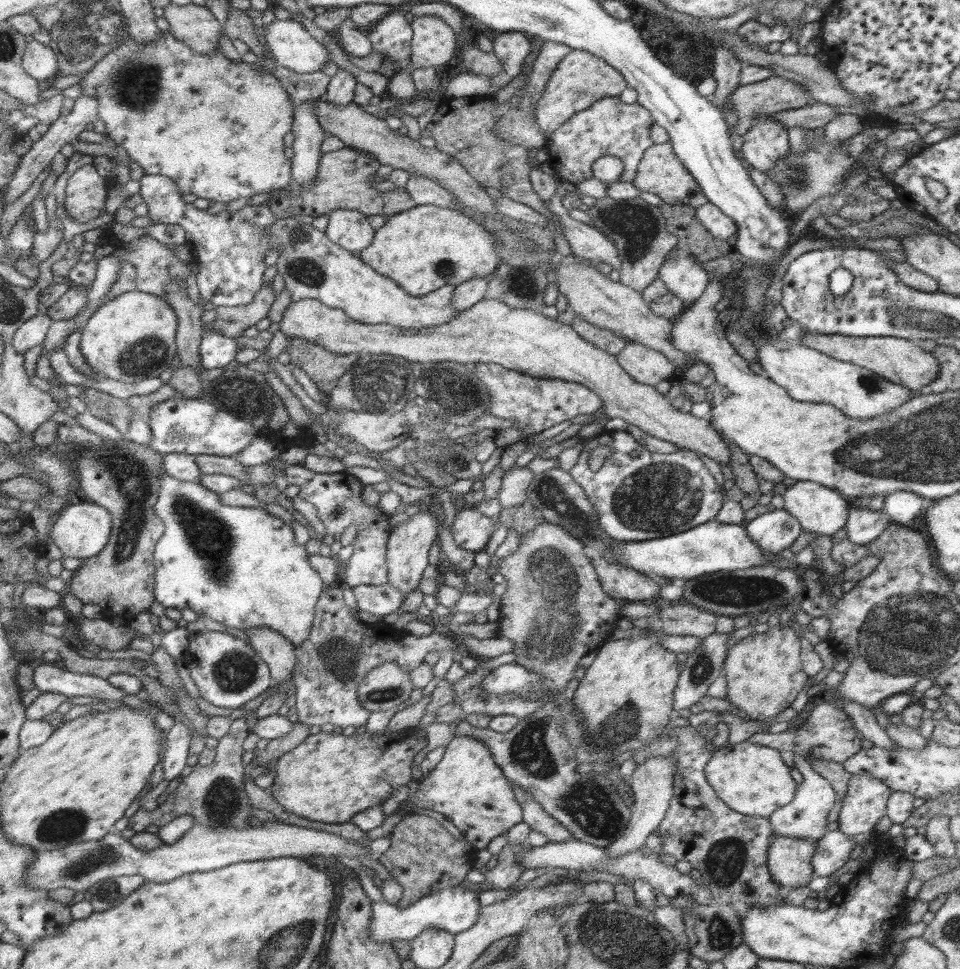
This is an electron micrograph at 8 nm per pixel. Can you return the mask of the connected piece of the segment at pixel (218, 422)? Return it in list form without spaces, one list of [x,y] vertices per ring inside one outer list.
[[[174,396],[154,405],[148,412],[148,420],[152,438],[147,444],[163,455],[185,452],[235,457],[246,446],[250,446],[258,431],[249,422],[236,418],[209,402],[184,396]]]

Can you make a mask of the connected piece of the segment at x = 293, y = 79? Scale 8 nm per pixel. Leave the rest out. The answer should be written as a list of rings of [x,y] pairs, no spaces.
[[[274,64],[271,72],[276,78],[280,79],[280,83],[284,86],[284,89],[290,93],[290,99],[292,99],[292,106],[296,107],[302,101],[312,101],[327,92],[327,86],[329,83],[329,77],[321,70],[312,73],[299,73],[289,68]]]

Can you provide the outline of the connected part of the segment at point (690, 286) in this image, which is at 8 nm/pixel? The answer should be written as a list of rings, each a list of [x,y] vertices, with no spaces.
[[[678,250],[676,253],[677,256],[665,260],[661,265],[657,278],[689,306],[702,296],[711,279],[694,256]]]

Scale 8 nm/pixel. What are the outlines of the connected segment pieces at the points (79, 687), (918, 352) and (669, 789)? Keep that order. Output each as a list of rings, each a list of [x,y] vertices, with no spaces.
[[[44,663],[34,668],[34,684],[42,693],[56,692],[68,697],[100,698],[108,704],[120,704],[128,694],[111,686],[107,679],[88,674],[75,674],[56,667],[54,663]]]
[[[806,331],[798,344],[832,358],[867,368],[870,372],[874,372],[890,382],[898,383],[912,390],[918,390],[921,386],[930,384],[938,377],[938,360],[922,350],[917,342],[904,338],[890,336],[854,337]]]
[[[673,754],[650,758],[643,764],[636,767],[636,770],[629,776],[631,790],[634,792],[634,806],[631,810],[631,818],[626,826],[625,832],[606,846],[610,857],[624,855],[645,845],[646,838],[653,831],[656,831],[665,820],[668,813],[670,800],[674,794],[674,774],[676,774],[676,758]]]

